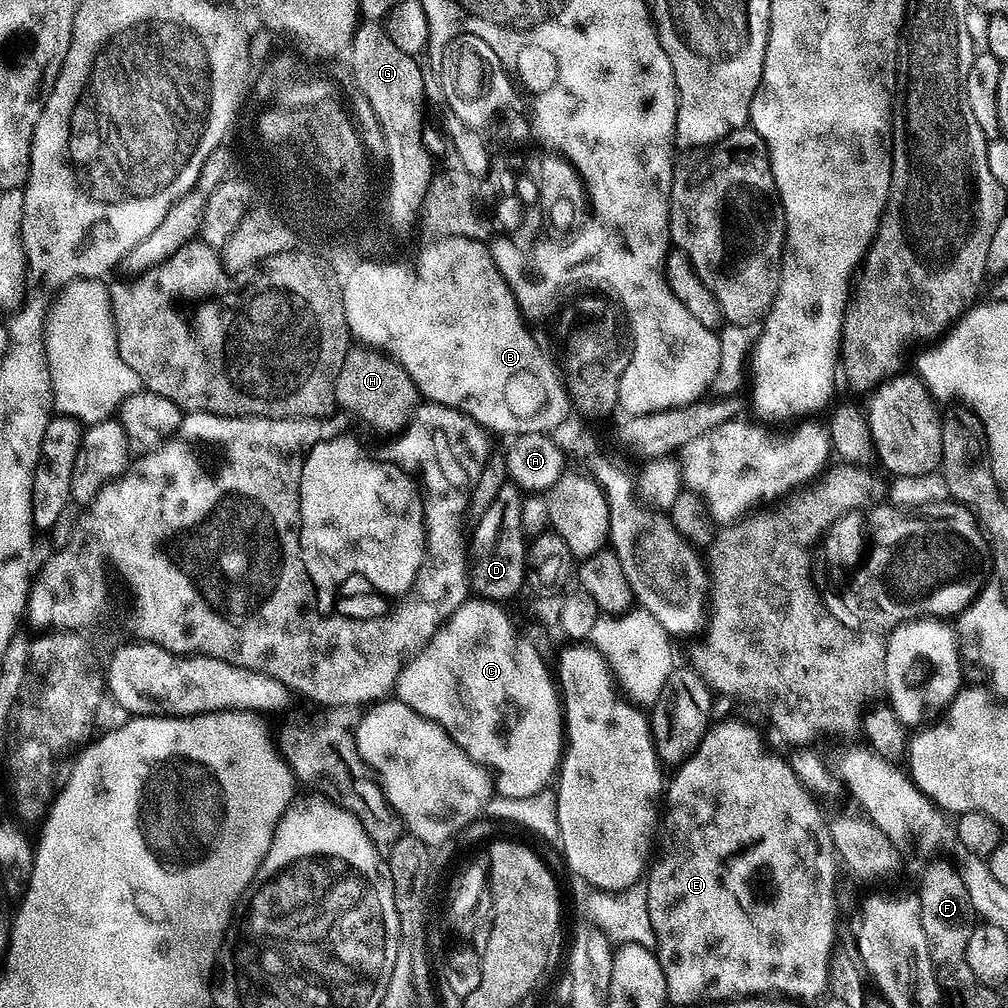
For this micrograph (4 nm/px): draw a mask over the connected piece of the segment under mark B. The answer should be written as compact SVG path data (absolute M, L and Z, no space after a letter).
M465 234L463 236L441 236L431 241L429 248L424 248L416 256L416 265L407 268L403 262L396 262L390 270L374 270L372 264L367 264L364 269L350 273L348 279L349 293L344 303L344 313L348 323L348 331L353 337L358 336L363 345L377 350L383 350L393 360L397 360L410 374L417 393L425 401L434 404L445 404L447 408L456 408L464 412L471 420L485 422L484 420L544 420L543 427L556 428L570 413L570 399L561 374L556 364L548 360L538 348L531 328L526 323L526 318L520 312L518 302L506 286L498 266L494 262L489 245L479 244L476 238Z

